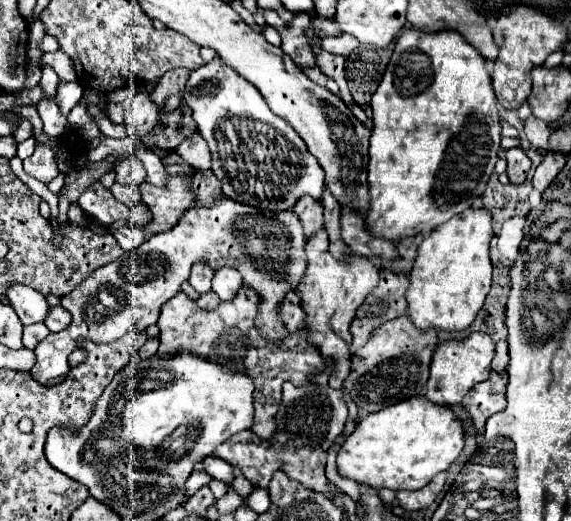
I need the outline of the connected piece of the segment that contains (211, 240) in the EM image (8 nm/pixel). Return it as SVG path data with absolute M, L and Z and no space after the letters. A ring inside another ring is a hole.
M231 198L217 200L211 208L191 208L181 216L181 222L165 234L147 238L133 252L123 252L119 260L91 272L71 294L61 298L61 306L73 314L69 330L50 333L35 348L37 364L31 368L39 384L59 384L69 372L67 358L75 350L73 340L89 338L93 342L113 342L129 330L145 330L159 318L159 308L173 298L181 284L189 278L195 262L217 260L223 266L235 266L243 274L243 284L253 286L261 294L261 310L257 316L257 332L265 340L277 342L289 334L277 318L281 296L297 290L305 272L305 236L301 222L293 210L281 214L265 214L255 206L241 206Z

